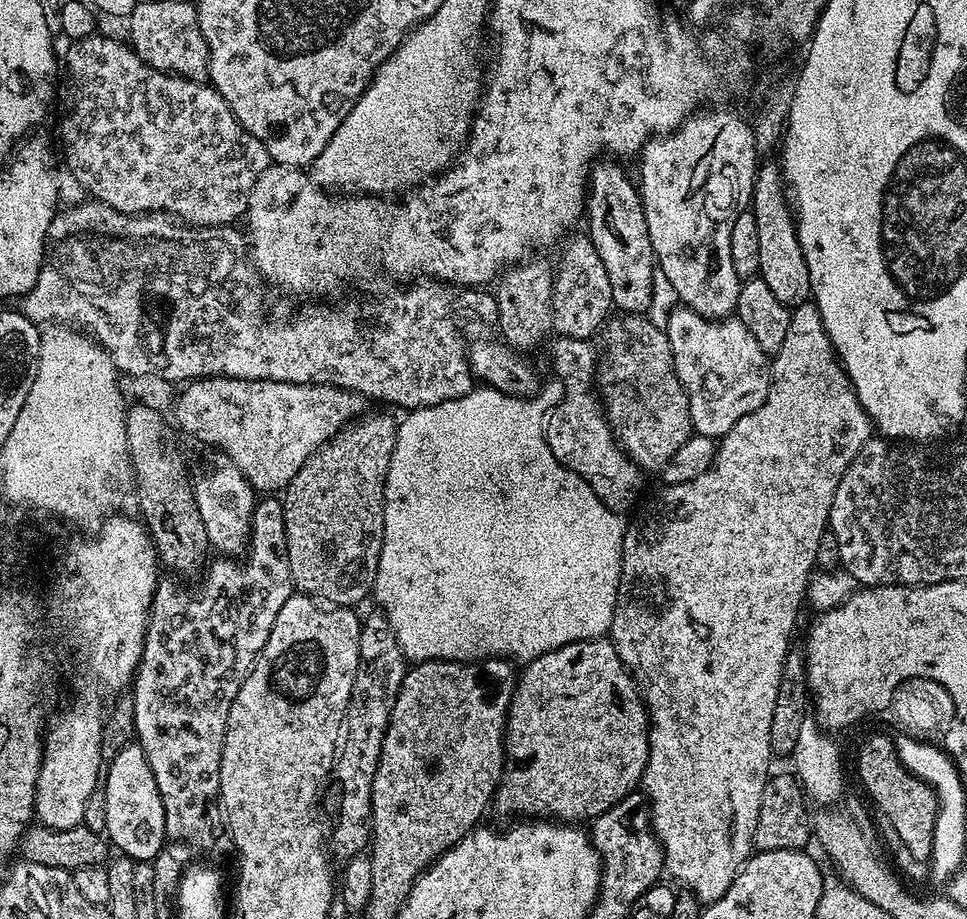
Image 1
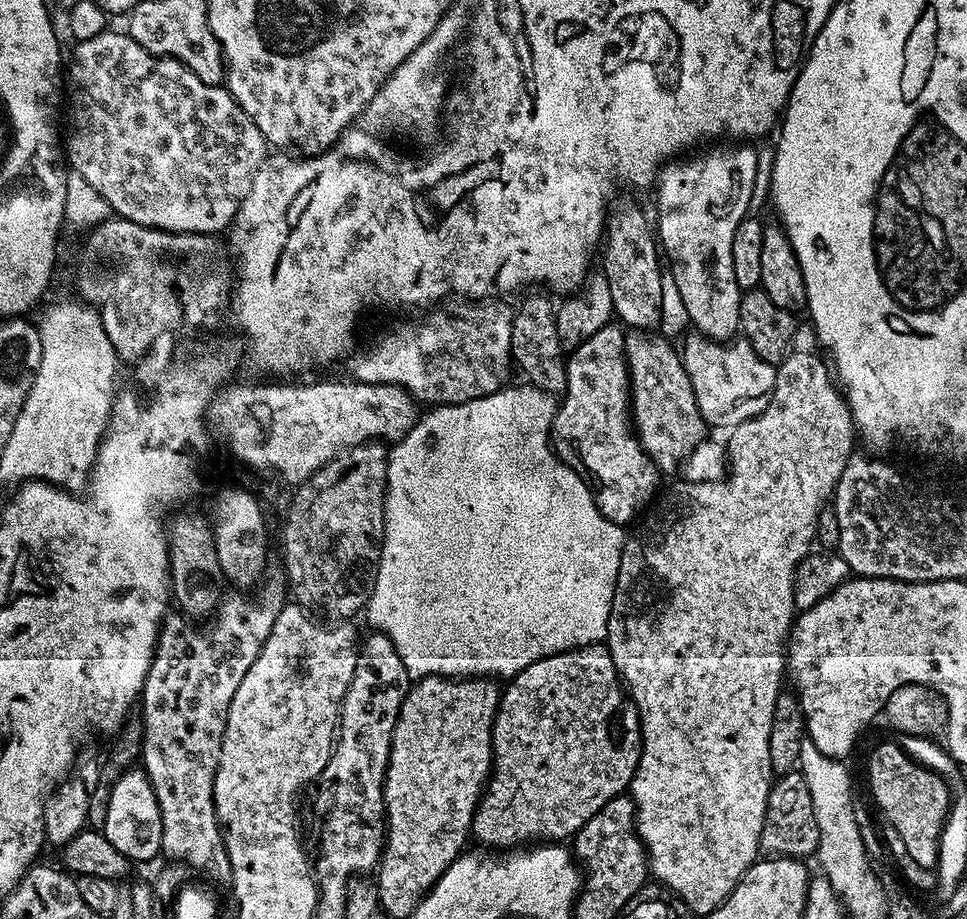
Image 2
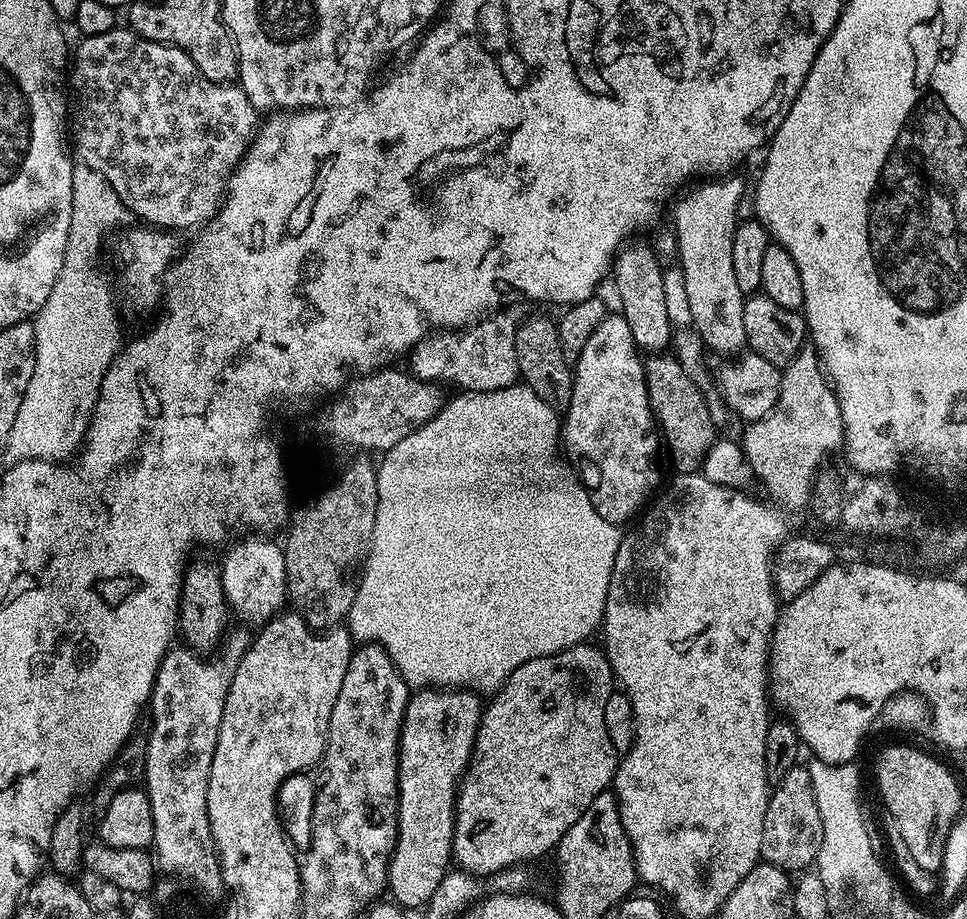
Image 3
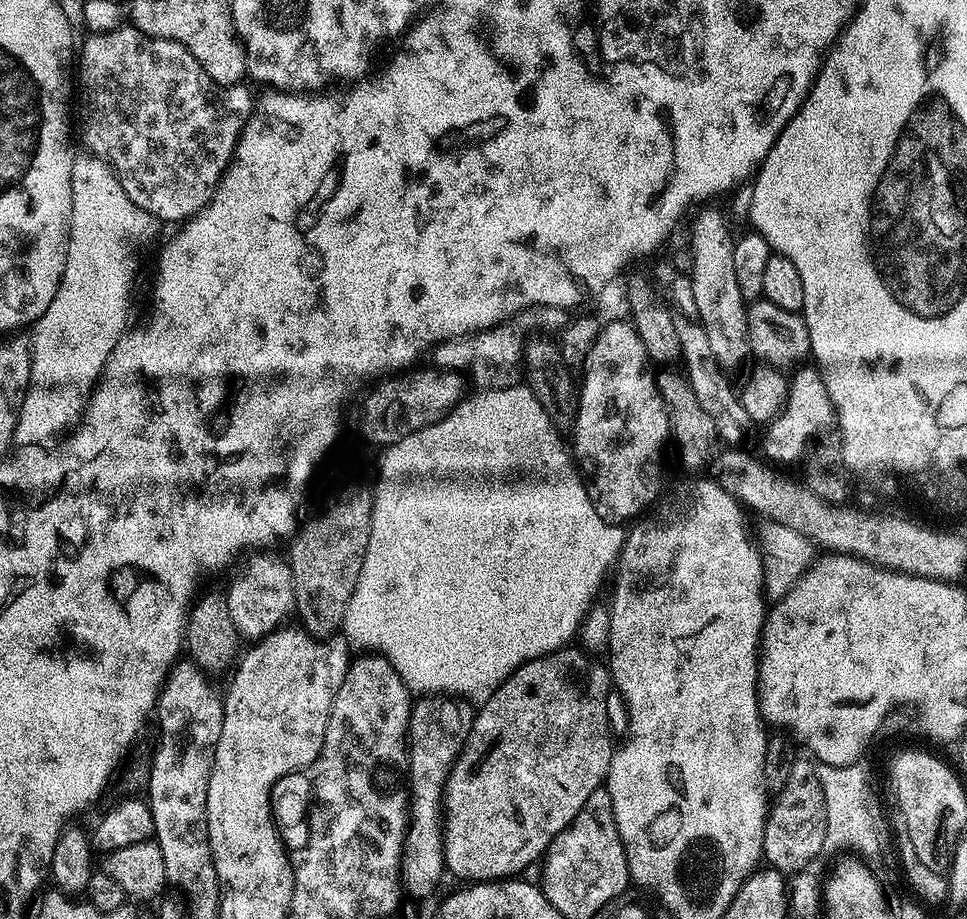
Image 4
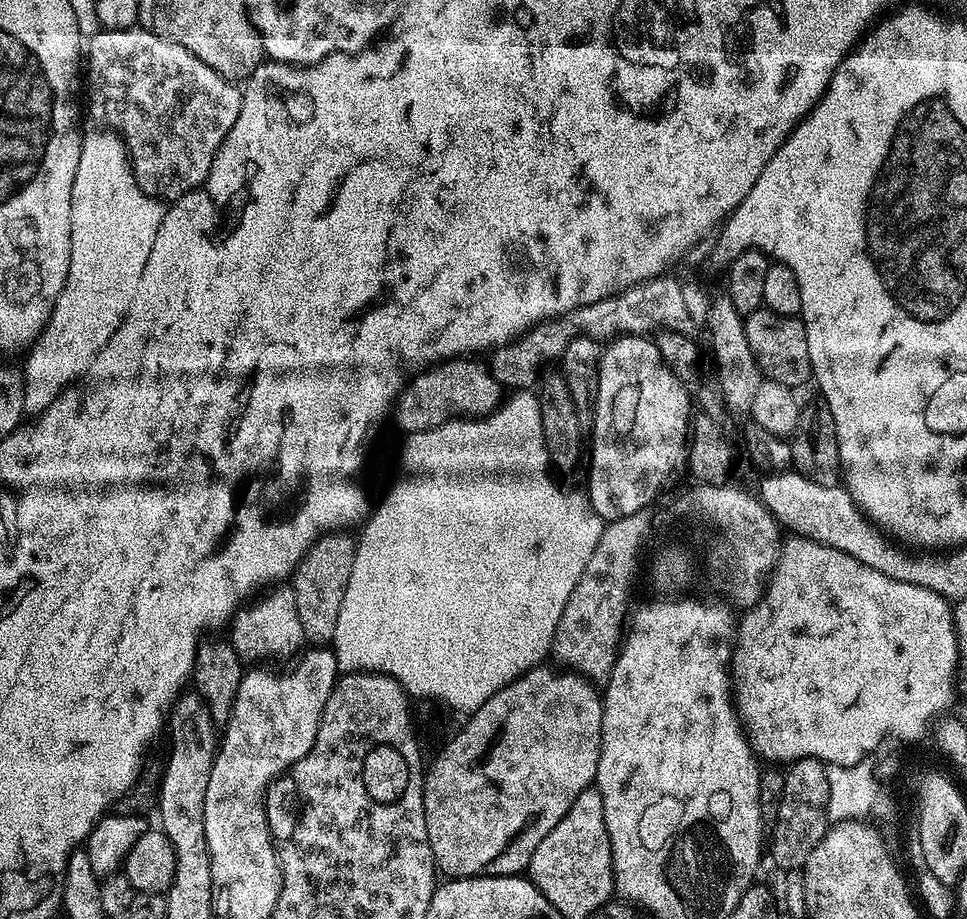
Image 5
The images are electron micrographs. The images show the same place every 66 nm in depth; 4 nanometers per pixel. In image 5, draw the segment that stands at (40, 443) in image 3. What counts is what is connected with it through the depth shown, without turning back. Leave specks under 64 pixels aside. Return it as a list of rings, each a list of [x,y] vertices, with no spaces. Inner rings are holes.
[[[100,130],[97,136],[80,144],[78,174],[74,174],[70,194],[70,270],[46,326],[27,353],[28,361],[22,364],[24,411],[29,417],[35,418],[45,412],[67,388],[77,383],[96,361],[102,346],[106,346],[118,330],[134,302],[134,294],[138,294],[138,282],[142,282],[142,270],[146,270],[150,250],[154,250],[154,238],[158,226],[162,226],[165,211],[161,201],[155,196],[147,196],[138,186],[128,150],[115,132]]]

